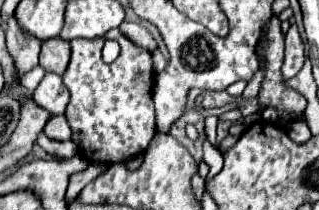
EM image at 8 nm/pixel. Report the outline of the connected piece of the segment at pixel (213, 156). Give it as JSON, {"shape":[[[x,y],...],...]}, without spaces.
{"shape":[[[205,142],[203,152],[205,152],[205,164],[209,166],[209,176],[207,176],[205,184],[209,184],[209,182],[213,180],[213,176],[217,176],[217,174],[221,172],[221,168],[223,168],[223,156],[221,156],[221,152],[215,150],[209,142]]]}

